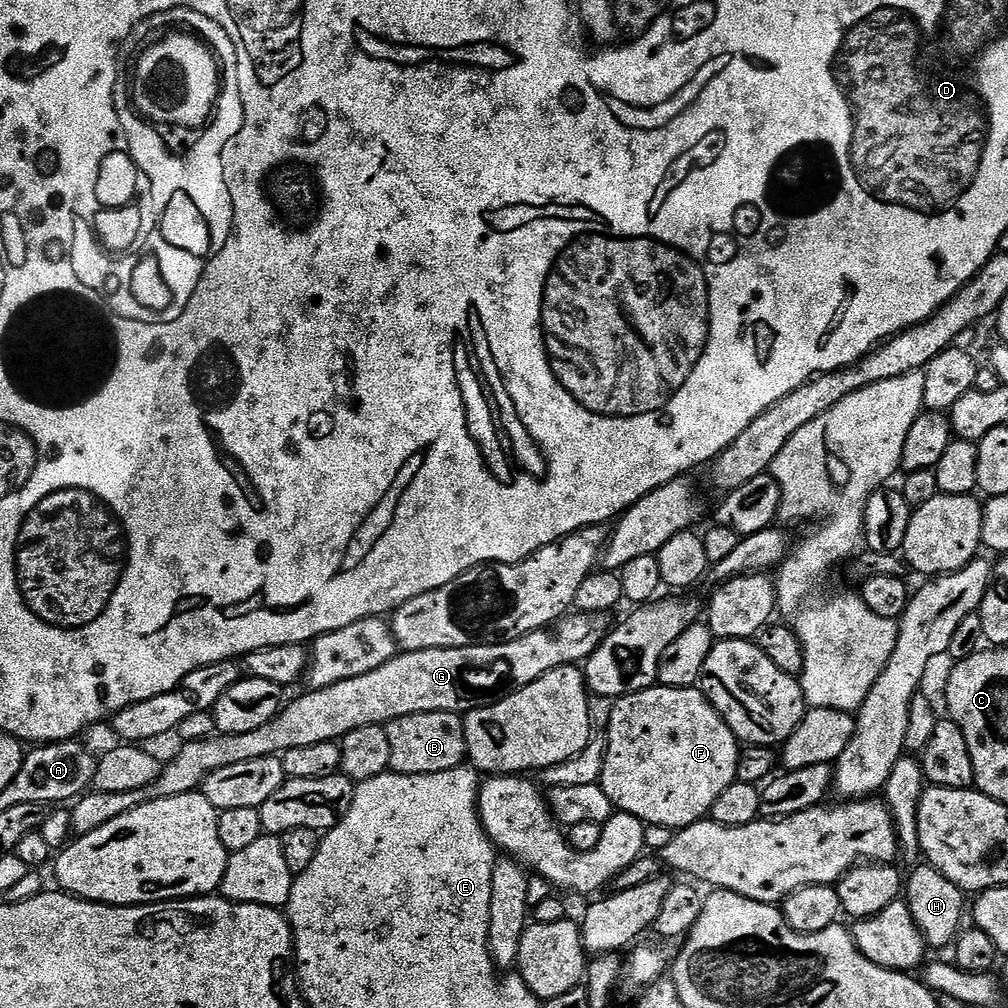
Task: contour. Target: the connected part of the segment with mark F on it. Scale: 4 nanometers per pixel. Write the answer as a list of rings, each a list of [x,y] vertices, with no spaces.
[[[653,686],[643,688],[641,692],[632,692],[628,696],[619,697],[613,706],[613,713],[610,714],[606,731],[606,745],[604,765],[598,781],[600,789],[606,794],[606,798],[610,798],[613,809],[634,814],[634,818],[638,818],[645,826],[653,824],[654,826],[679,830],[691,824],[696,824],[711,813],[714,802],[718,802],[718,794],[722,794],[722,790],[726,790],[726,786],[737,783],[736,770],[742,749],[741,741],[736,739],[735,734],[730,730],[730,726],[726,726],[726,722],[717,714],[714,706],[705,698],[699,687],[666,688]]]

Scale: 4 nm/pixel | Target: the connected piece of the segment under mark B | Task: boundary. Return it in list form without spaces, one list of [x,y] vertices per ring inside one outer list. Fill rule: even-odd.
[[[454,712],[410,714],[386,725],[390,738],[390,768],[402,774],[438,774],[461,767],[468,755],[464,721]]]

